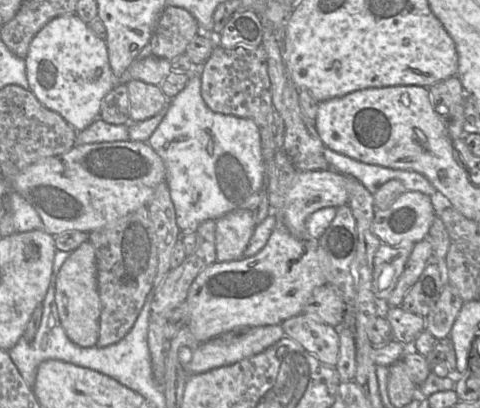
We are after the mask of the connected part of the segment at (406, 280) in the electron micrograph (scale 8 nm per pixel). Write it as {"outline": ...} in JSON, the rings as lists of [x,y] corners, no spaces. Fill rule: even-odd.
{"outline":[[[428,237],[414,244],[412,252],[405,264],[404,270],[399,277],[395,288],[386,300],[388,307],[401,306],[404,296],[416,283],[426,265],[433,258],[433,247]]]}

